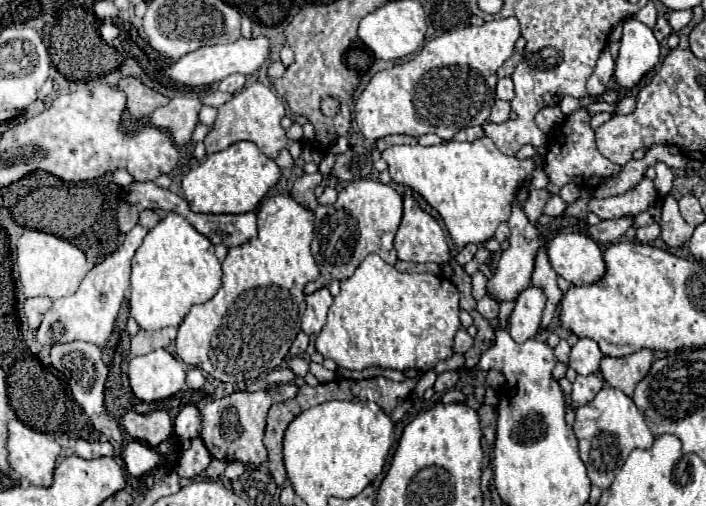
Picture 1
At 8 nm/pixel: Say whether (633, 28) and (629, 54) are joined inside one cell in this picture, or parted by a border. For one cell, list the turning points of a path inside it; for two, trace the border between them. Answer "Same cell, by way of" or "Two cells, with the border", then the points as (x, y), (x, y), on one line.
Same cell, by way of (639, 34), (633, 46)

